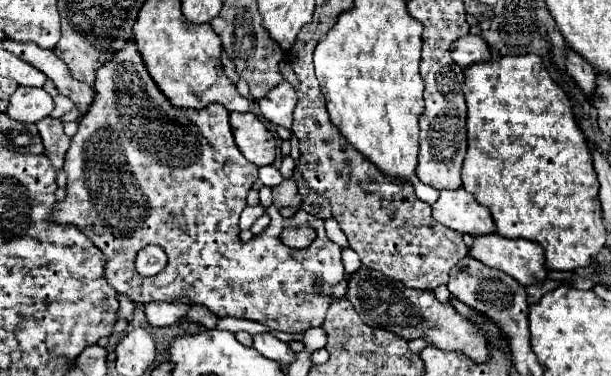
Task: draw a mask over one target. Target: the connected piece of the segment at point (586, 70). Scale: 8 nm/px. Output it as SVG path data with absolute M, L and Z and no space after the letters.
M567 47L567 73L577 81L577 85L583 89L585 95L591 95L595 91L595 69L573 49Z

